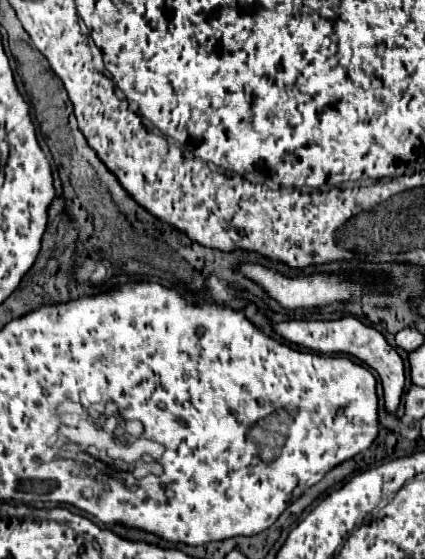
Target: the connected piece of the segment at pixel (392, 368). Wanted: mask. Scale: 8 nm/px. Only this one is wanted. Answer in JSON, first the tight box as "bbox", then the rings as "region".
{"bbox":[275,316,405,412],"region":[[[345,316],[345,318],[339,318],[339,320],[289,320],[289,322],[277,324],[275,332],[281,334],[283,338],[287,338],[289,342],[295,342],[299,346],[305,346],[305,348],[321,352],[321,354],[347,352],[351,356],[361,358],[373,370],[377,370],[381,384],[383,384],[383,390],[385,390],[387,410],[389,412],[397,410],[397,406],[401,402],[401,394],[403,394],[405,364],[403,364],[403,358],[397,354],[397,350],[393,346],[389,346],[389,342],[385,340],[385,336],[379,330],[365,326],[355,316]]]}

